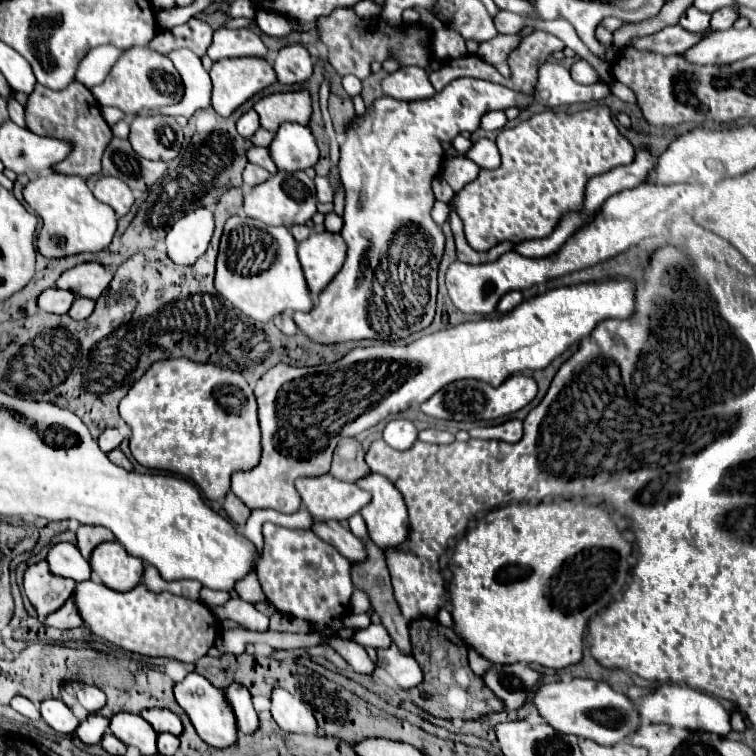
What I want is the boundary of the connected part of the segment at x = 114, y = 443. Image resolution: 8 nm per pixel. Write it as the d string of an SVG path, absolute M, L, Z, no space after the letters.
M108 428L108 430L98 438L100 450L106 452L106 454L112 452L112 450L116 450L116 448L120 446L120 442L122 442L122 436L120 436L120 432L114 430L114 428Z

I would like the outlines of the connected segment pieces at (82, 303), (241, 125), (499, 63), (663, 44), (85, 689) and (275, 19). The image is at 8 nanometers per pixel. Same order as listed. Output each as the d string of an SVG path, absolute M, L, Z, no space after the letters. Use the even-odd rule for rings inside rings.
M76 296L74 298L74 306L70 306L70 310L68 310L68 316L74 318L74 320L84 320L84 318L88 318L92 314L92 310L94 310L94 302L92 300Z
M254 110L246 112L246 114L238 120L236 128L238 128L238 134L242 134L242 138L250 138L250 136L260 128L260 124L258 124L258 114L256 114Z
M518 34L498 35L496 38L479 45L477 55L489 64L492 64L504 77L510 77L510 69L507 58L510 52L516 48Z
M676 24L676 26L666 26L650 36L634 38L628 46L634 46L636 50L650 54L682 54L684 50L694 46L700 38L702 34L690 34Z
M78 680L64 682L60 690L62 700L72 708L74 704L84 706L88 712L98 712L106 704L106 696L98 686L90 686Z
M258 8L256 24L268 36L286 36L292 30L308 30L306 26L292 26L282 14L274 10L266 10L266 8Z

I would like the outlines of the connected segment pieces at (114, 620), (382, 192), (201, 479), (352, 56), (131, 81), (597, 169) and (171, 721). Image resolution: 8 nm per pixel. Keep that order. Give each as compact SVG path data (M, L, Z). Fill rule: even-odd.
M102 582L76 584L76 606L90 630L108 642L144 656L166 656L180 662L196 662L214 646L220 630L218 618L200 600L152 592L138 584L130 592L116 592Z
M546 62L540 66L536 94L532 96L514 92L506 86L488 80L458 78L450 82L442 92L426 100L404 102L390 96L378 98L366 110L364 116L346 122L346 140L340 146L338 170L346 194L342 214L344 226L340 234L348 244L346 262L342 270L334 276L334 280L322 290L316 306L310 312L296 312L294 322L308 338L320 344L362 340L362 338L398 340L430 326L434 318L438 292L436 274L444 254L442 228L430 216L436 200L432 192L432 180L440 174L444 158L440 138L456 138L464 130L476 130L480 126L480 118L490 110L506 110L510 106L524 110L534 100L546 108L554 108L576 102L604 100L608 94L610 86L606 82L582 86L570 78L570 72L564 66L556 62Z
M188 358L158 360L134 382L120 402L120 416L130 426L130 452L138 464L152 470L168 470L194 482L208 500L220 500L230 490L230 476L236 470L250 470L260 462L260 426L256 398L240 372L214 364L198 364Z
M336 8L334 14L320 18L316 24L318 24L320 40L328 48L328 62L340 76L354 74L360 80L364 80L372 74L370 64L374 60L384 62L390 56L396 56L396 62L400 66L412 64L412 66L420 66L424 70L430 70L432 30L426 24L416 22L416 24L392 26L380 16L364 20L354 12L354 8Z
M132 46L120 54L116 64L110 68L106 80L92 88L94 98L100 106L116 106L124 114L138 114L142 110L154 110L178 102L184 94L178 70L168 56L162 56L146 46Z
M606 106L576 114L552 110L534 114L532 118L520 122L514 128L504 128L496 136L496 144L502 152L500 168L480 170L478 178L474 182L468 182L450 200L450 206L464 222L466 240L474 250L490 250L504 240L518 244L522 240L546 238L564 212L578 210L582 206L582 190L588 178L608 172L610 168L630 164L634 160L632 144L624 136L620 136Z
M152 708L152 710L142 710L142 718L152 724L156 732L170 732L174 736L182 734L182 722L180 718L166 710L166 708Z

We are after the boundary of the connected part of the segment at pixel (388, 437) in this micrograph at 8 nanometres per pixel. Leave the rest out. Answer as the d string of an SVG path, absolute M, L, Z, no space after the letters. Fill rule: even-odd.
M404 418L390 420L382 434L384 442L396 450L408 450L414 444L416 436L418 436L418 430L416 430L414 422L404 420Z

